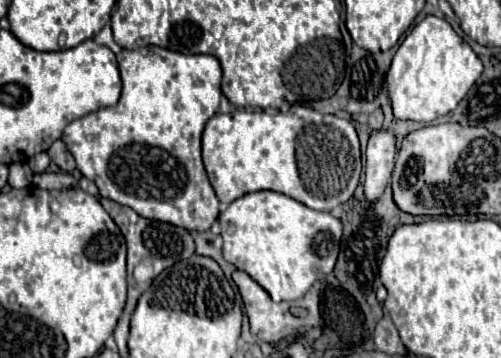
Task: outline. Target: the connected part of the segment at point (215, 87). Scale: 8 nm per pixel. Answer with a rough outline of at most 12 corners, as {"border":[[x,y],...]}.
{"border":[[122,50],[62,142],[104,198],[206,232],[210,54]]}

